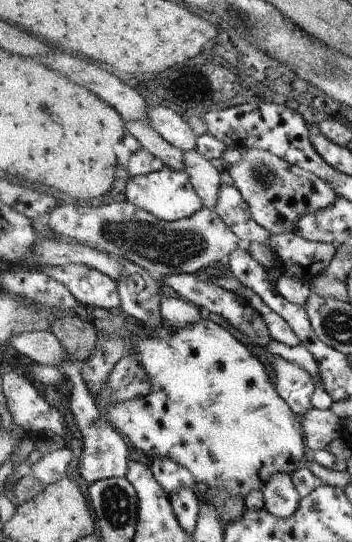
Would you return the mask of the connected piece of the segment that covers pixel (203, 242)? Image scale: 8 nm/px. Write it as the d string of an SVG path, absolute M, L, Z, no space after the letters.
M128 199L100 207L89 203L78 205L61 204L46 219L56 233L135 262L154 272L159 280L174 274L198 274L215 264L226 263L240 243L218 211L206 206L192 217L168 223L144 208L138 208Z

